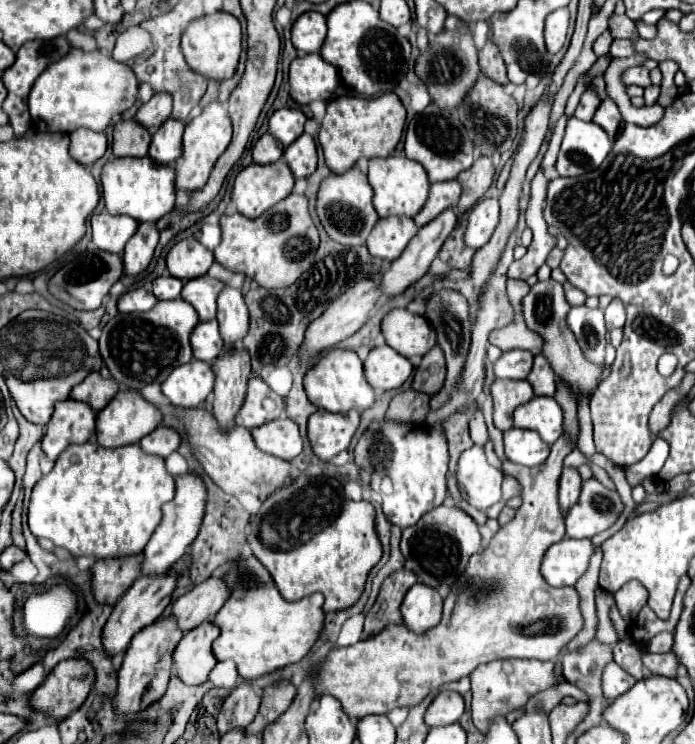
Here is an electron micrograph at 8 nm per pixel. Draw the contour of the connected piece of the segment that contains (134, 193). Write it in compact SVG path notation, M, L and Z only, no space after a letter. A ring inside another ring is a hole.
M136 157L136 159L110 159L100 175L102 197L106 211L112 215L132 215L136 221L156 223L160 217L174 209L174 169L170 165L160 165L154 159Z

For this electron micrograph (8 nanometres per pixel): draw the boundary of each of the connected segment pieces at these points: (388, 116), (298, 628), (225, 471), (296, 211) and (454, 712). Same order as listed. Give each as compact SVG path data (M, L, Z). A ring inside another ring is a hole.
M384 93L380 97L364 99L364 97L336 97L328 103L326 115L320 127L320 145L324 151L326 165L332 173L344 173L352 169L352 165L360 157L388 157L390 151L396 149L402 139L406 125L406 109L400 105L398 95Z
M256 557L238 561L236 567L224 575L224 581L232 595L214 617L214 623L222 629L220 637L212 645L218 661L232 659L240 677L250 681L274 673L290 663L298 663L308 655L324 627L324 595L314 593L294 603L282 599L270 573Z
M202 407L182 409L182 417L186 421L186 433L190 437L192 453L198 457L198 461L202 463L210 479L218 487L222 487L224 493L234 495L234 497L238 497L240 493L252 493L264 501L268 495L284 487L286 479L290 477L292 465L284 459L278 459L260 451L254 445L254 439L248 429L234 427L230 431L220 431L214 415Z
M296 193L264 211L258 219L248 219L236 211L222 215L220 227L222 241L214 247L218 263L230 271L248 275L266 289L292 285L310 267L320 241L318 229L308 213L308 199Z
M440 691L424 713L424 723L428 727L456 723L464 713L464 699L456 691Z

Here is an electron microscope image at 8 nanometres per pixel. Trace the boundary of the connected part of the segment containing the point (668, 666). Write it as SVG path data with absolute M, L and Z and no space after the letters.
M672 651L656 655L656 653L646 653L644 655L644 667L654 673L654 675L664 675L664 677L676 677L676 655Z

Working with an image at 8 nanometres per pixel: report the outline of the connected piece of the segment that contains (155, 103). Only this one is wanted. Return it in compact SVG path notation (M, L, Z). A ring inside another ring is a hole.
M154 95L148 103L140 105L136 113L136 121L142 123L148 131L156 131L172 113L172 95Z

